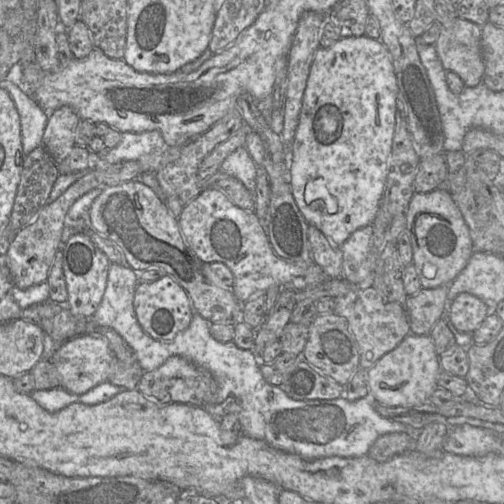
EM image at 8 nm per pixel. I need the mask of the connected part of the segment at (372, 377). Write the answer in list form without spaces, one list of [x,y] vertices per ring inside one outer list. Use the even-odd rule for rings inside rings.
[[[409,333],[393,350],[367,370],[369,395],[376,403],[390,407],[410,407],[429,403],[442,372],[439,356],[429,334]]]

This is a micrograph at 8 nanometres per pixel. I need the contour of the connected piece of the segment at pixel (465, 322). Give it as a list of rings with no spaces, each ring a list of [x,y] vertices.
[[[462,292],[451,301],[449,319],[457,330],[465,333],[474,333],[488,316],[489,308],[483,300]]]

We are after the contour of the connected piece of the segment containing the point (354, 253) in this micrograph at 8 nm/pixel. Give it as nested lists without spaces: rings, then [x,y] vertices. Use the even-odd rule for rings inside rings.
[[[367,225],[354,231],[340,246],[343,255],[341,277],[359,288],[373,286],[378,253],[373,255],[372,236],[373,227]]]

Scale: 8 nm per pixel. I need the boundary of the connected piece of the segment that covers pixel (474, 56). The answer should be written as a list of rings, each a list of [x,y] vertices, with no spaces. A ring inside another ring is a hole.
[[[456,17],[443,25],[435,48],[444,69],[455,72],[466,87],[483,83],[485,65],[481,53],[481,26]]]

